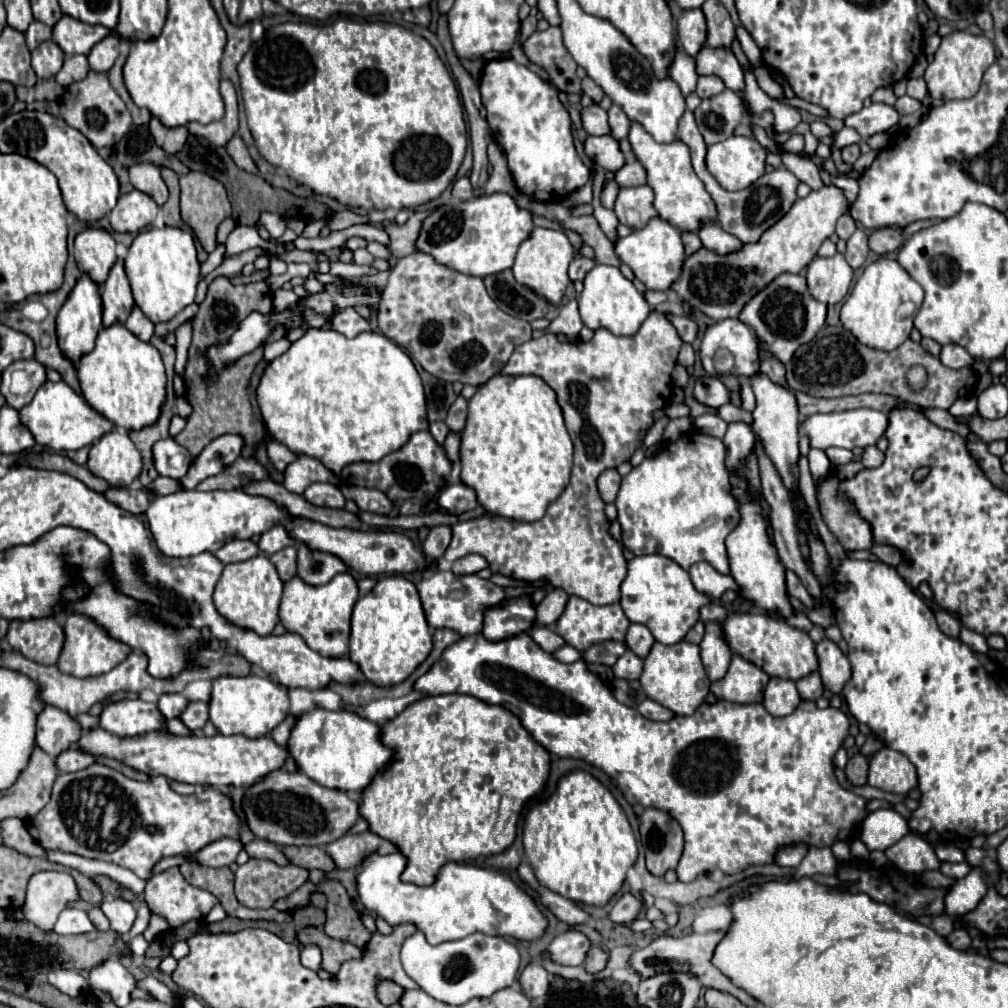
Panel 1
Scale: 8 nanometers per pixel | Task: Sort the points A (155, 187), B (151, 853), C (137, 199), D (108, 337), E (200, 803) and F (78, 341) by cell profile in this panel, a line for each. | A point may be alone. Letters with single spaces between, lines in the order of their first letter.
A
B E
C
D
F

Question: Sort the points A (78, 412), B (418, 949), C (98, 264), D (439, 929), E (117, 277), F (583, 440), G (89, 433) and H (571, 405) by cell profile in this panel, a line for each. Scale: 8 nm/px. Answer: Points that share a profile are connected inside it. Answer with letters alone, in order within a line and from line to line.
A G
B
C
D
E
F H

